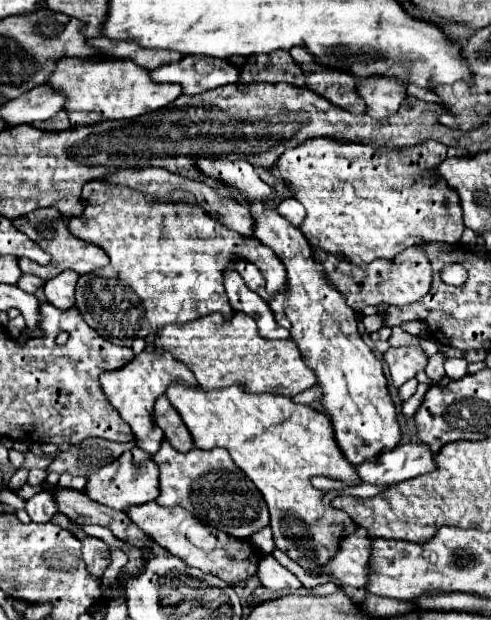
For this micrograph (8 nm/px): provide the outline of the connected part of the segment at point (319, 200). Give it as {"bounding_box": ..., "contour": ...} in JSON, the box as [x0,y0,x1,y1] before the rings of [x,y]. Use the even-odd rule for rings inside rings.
{"bounding_box":[276,137,468,263],"contour":[[[316,137],[294,149],[288,149],[276,161],[276,171],[288,183],[292,195],[306,207],[306,217],[302,221],[302,233],[312,249],[322,249],[332,255],[344,255],[352,263],[372,263],[374,259],[394,259],[404,249],[418,245],[422,239],[440,243],[460,243],[464,223],[458,197],[442,179],[424,171],[432,169],[446,157],[468,155],[466,149],[446,147],[434,141],[434,151],[430,145],[400,147],[384,151],[384,147],[368,147],[364,143],[336,143],[336,139]]]}

